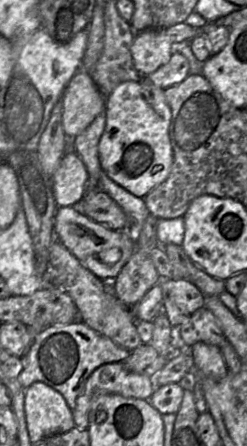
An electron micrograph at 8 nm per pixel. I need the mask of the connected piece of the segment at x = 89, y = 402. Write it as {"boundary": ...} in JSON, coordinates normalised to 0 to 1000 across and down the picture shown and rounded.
{"boundary":[[[498,812],[433,814],[389,825],[356,845],[336,879],[296,919],[304,957],[356,964],[364,922],[389,922],[389,899],[433,883],[510,892],[603,895],[640,868],[591,841],[522,832]]]}

